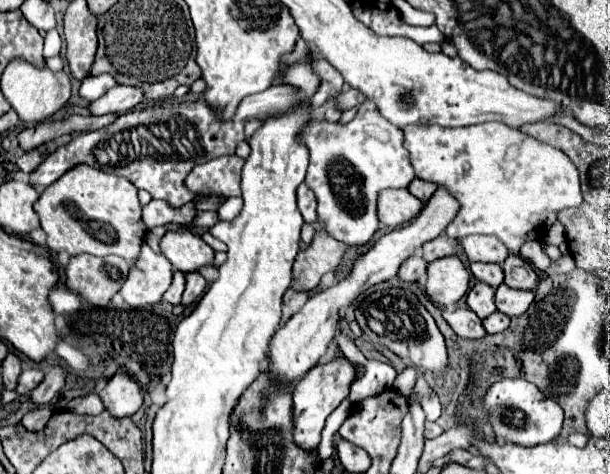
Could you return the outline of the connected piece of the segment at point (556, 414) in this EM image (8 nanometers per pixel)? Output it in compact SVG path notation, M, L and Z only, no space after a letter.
M522 377L500 379L496 385L490 385L482 399L482 407L488 413L488 421L494 429L496 439L514 441L514 445L538 445L544 441L548 443L560 435L564 421L562 407L554 399L544 397L536 385L528 383Z

